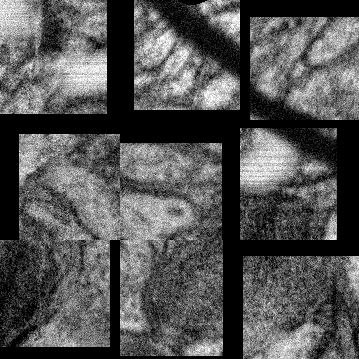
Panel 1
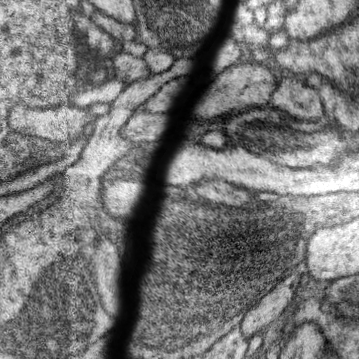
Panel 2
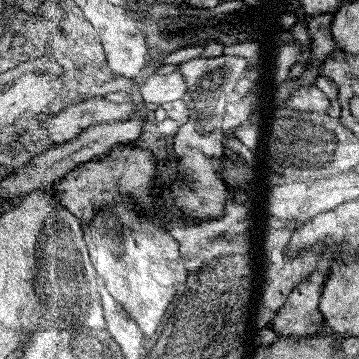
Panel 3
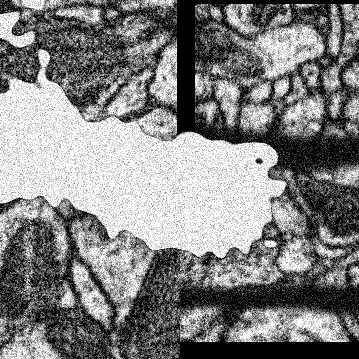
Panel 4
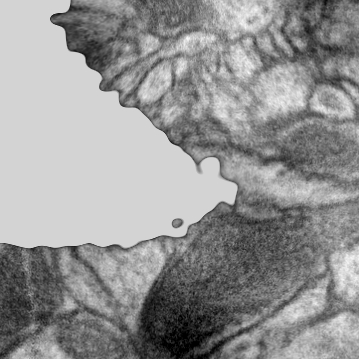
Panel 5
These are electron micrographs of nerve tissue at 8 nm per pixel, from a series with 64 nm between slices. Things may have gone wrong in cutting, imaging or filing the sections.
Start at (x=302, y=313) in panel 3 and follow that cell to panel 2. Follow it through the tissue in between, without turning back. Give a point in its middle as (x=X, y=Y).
(x=275, y=302)

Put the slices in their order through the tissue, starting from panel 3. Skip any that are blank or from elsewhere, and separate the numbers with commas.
3, 4, 5, 2, 1

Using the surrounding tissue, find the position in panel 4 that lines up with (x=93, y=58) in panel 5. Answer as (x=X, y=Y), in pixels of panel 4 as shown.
(x=259, y=251)

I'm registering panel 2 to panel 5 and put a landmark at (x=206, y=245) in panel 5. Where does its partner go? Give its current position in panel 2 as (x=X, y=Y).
(x=174, y=226)

